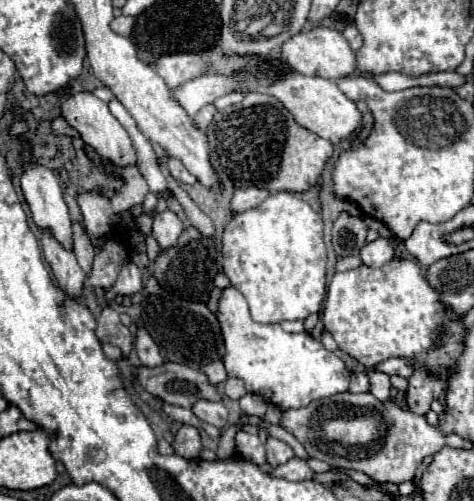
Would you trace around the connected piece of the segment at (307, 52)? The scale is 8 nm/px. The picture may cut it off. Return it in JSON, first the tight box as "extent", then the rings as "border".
{"extent":[281,27,357,79],"border":[[[315,27],[309,33],[297,33],[287,43],[283,43],[281,57],[301,75],[309,75],[309,77],[317,75],[323,79],[341,79],[357,71],[355,67],[357,55],[355,51],[351,51],[351,45],[343,37],[343,33],[339,33],[337,29],[327,29],[327,27]]]}

